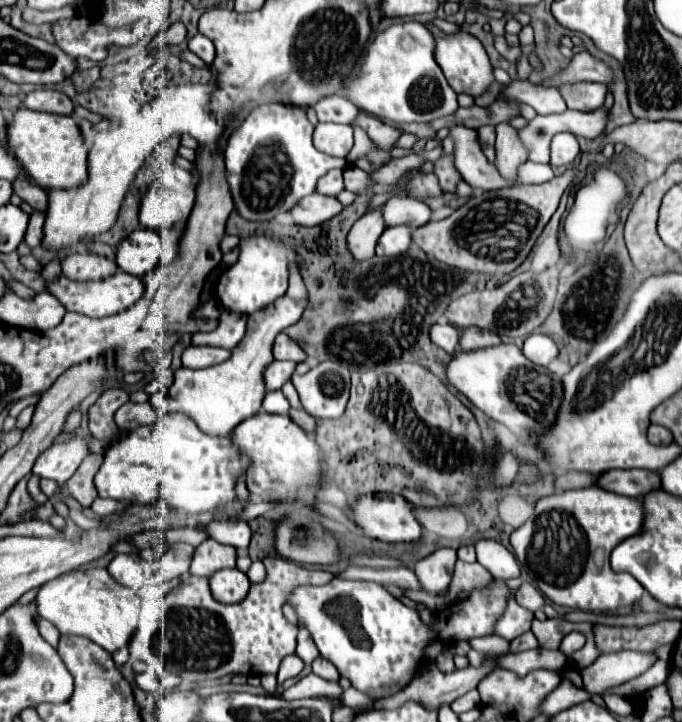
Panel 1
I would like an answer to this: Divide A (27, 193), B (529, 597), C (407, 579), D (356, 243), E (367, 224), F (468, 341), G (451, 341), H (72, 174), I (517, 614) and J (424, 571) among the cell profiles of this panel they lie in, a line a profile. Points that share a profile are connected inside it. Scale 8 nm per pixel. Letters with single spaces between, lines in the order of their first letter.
A
B
C
D E
F
G
H
I
J

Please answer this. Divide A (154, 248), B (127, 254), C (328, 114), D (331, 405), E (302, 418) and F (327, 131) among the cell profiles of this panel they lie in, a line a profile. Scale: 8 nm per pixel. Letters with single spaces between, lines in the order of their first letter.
A B
C
D
E
F

